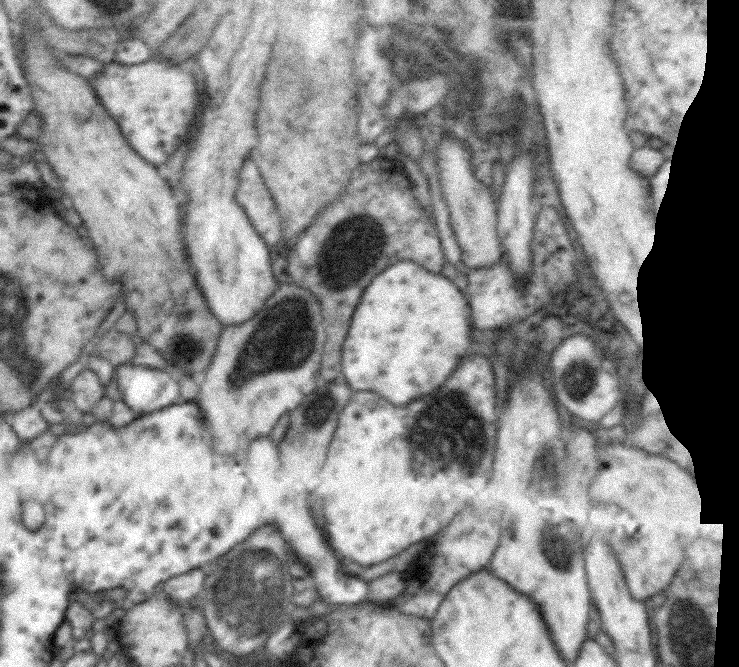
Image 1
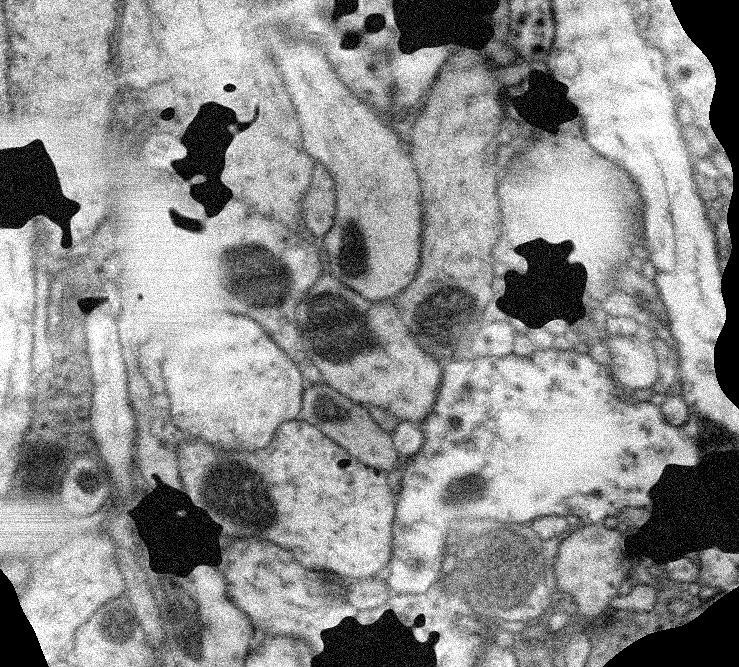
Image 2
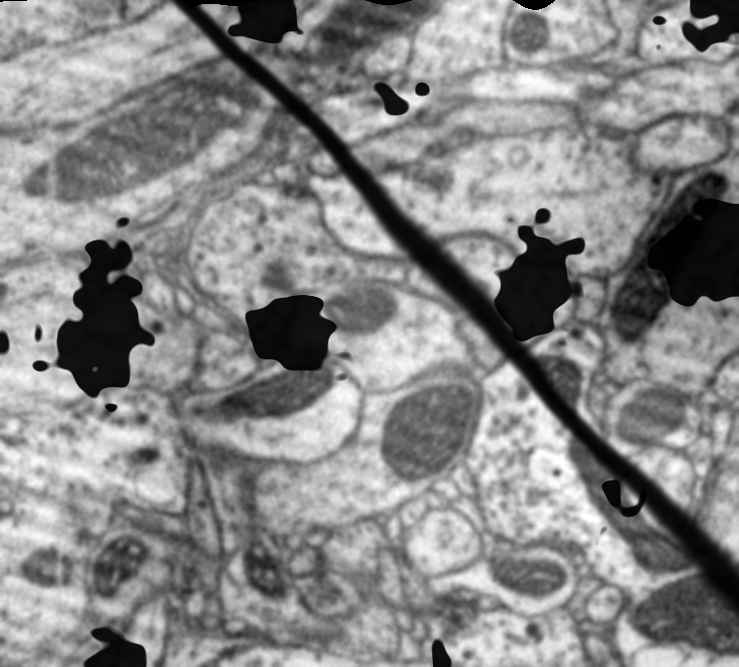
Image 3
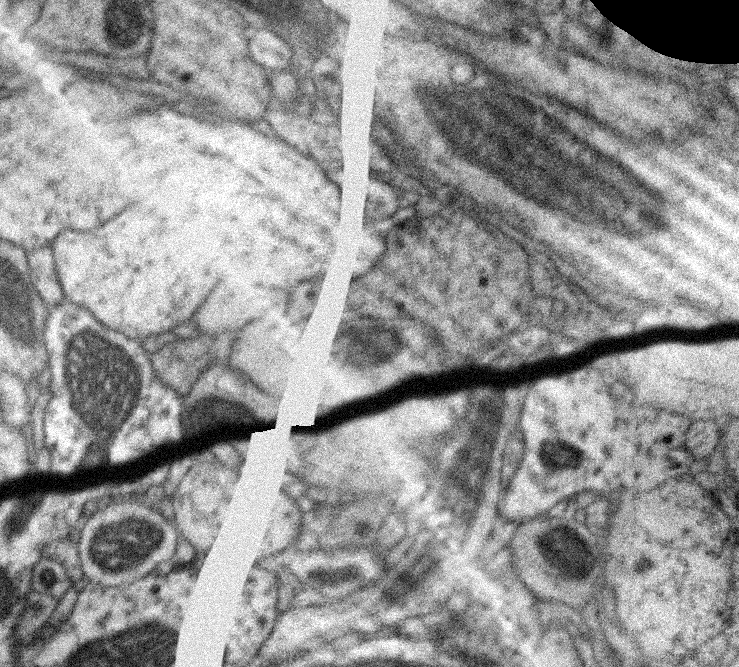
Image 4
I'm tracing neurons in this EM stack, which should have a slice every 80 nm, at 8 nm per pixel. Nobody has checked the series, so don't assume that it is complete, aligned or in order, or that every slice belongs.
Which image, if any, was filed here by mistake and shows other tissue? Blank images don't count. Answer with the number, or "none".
none

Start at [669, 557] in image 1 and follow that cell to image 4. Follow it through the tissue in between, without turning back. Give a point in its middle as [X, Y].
[89, 14]

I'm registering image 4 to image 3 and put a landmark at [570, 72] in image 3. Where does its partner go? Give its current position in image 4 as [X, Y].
[78, 62]

